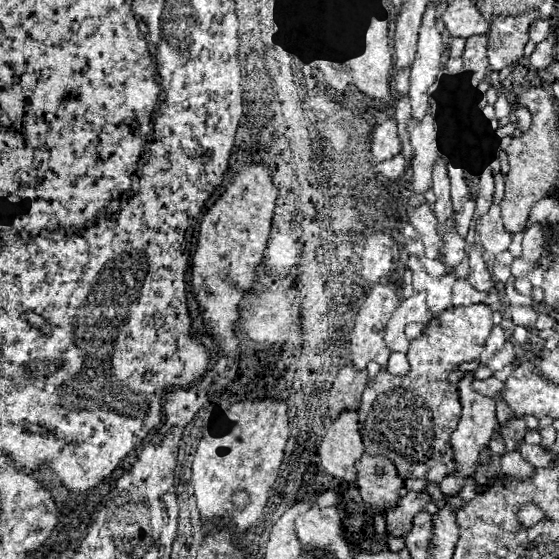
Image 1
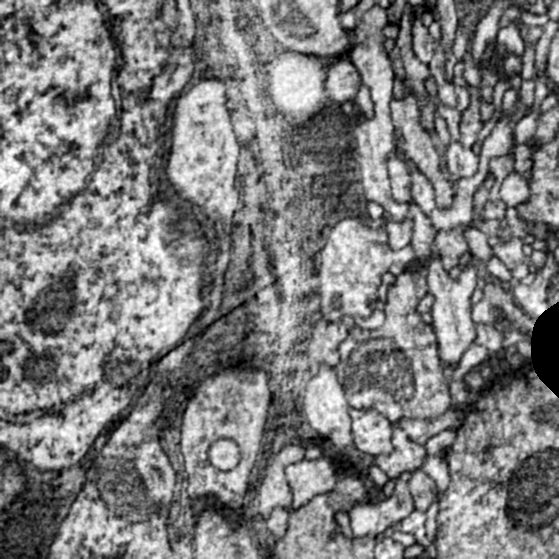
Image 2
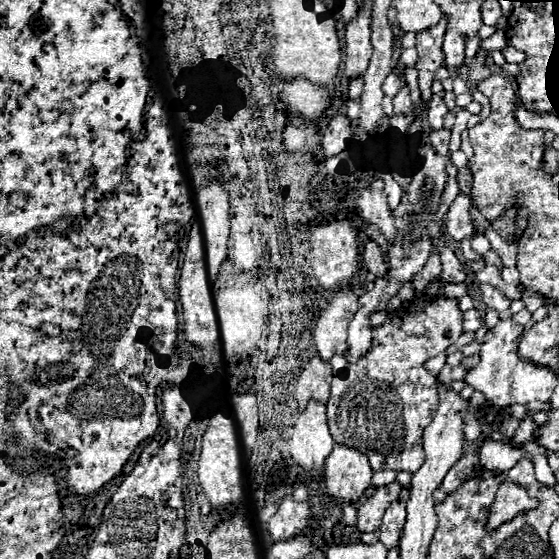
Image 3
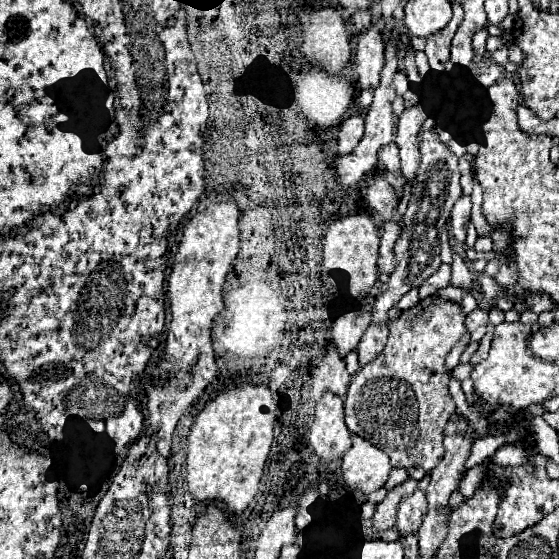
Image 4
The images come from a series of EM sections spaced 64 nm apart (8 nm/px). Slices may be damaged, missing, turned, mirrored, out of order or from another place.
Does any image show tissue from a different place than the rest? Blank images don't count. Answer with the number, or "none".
none

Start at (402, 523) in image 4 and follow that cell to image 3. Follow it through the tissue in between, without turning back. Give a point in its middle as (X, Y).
(394, 520)

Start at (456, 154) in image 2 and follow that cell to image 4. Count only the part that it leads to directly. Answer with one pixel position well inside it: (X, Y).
(460, 218)

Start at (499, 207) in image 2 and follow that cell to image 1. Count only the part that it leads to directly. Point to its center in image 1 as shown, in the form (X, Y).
(535, 240)

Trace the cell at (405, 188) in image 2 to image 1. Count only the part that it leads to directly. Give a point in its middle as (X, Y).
(422, 219)

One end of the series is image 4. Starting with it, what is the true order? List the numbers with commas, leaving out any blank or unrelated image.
4, 3, 1, 2

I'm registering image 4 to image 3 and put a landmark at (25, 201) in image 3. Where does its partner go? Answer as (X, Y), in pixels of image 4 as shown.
(10, 203)

